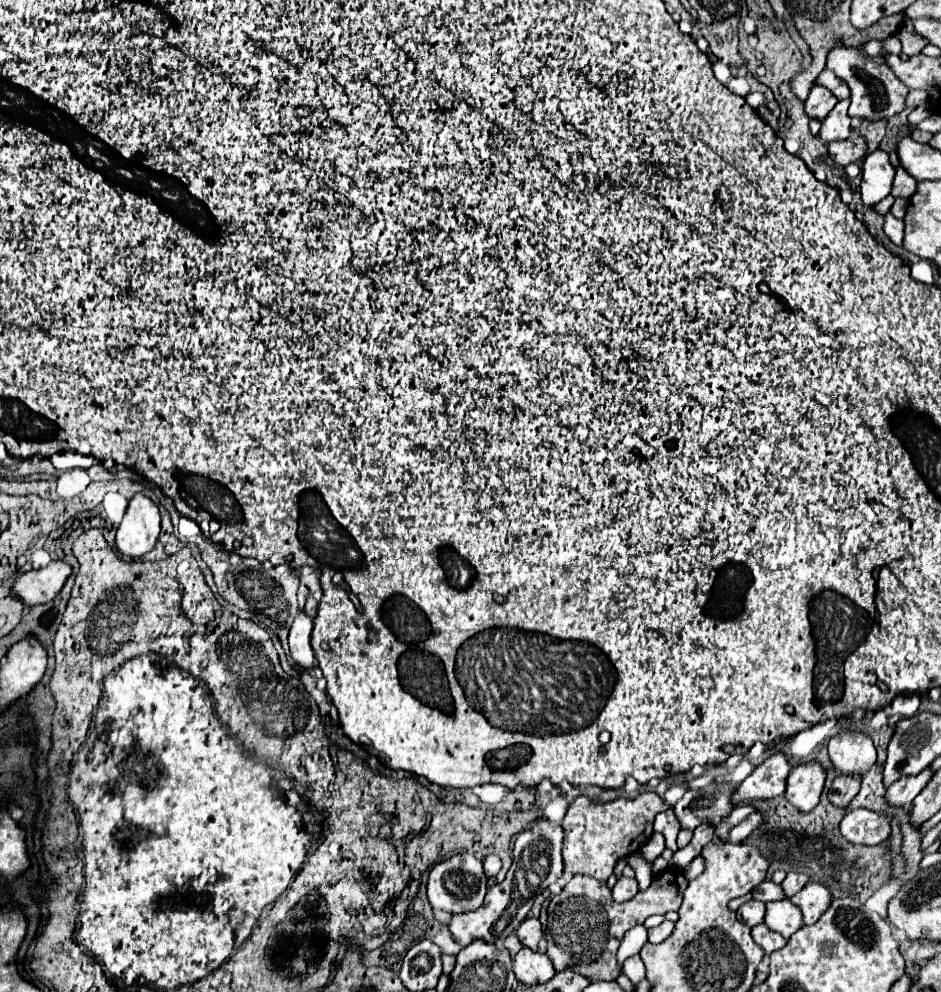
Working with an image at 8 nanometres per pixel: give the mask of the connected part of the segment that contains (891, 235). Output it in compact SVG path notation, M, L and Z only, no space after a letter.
M888 213L884 219L886 219L886 221L884 221L884 233L886 233L886 237L888 237L894 245L902 247L902 239L904 239L904 223L898 221L892 213Z

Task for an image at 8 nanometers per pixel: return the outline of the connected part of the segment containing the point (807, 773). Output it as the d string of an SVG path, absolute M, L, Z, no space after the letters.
M818 761L800 763L792 769L786 785L786 799L800 811L812 811L824 789L826 769Z

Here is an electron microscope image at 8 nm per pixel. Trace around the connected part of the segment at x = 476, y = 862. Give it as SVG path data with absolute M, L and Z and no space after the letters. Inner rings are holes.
M458 853L450 859L436 863L428 875L428 899L434 909L442 909L448 913L466 913L478 909L488 891L486 875L482 869L482 861L472 853Z

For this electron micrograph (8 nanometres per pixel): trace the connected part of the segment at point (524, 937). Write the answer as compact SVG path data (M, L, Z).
M526 919L526 921L518 927L516 935L518 935L520 943L522 943L524 947L532 949L532 951L538 949L538 941L544 937L544 933L542 933L542 925L540 925L538 919Z

